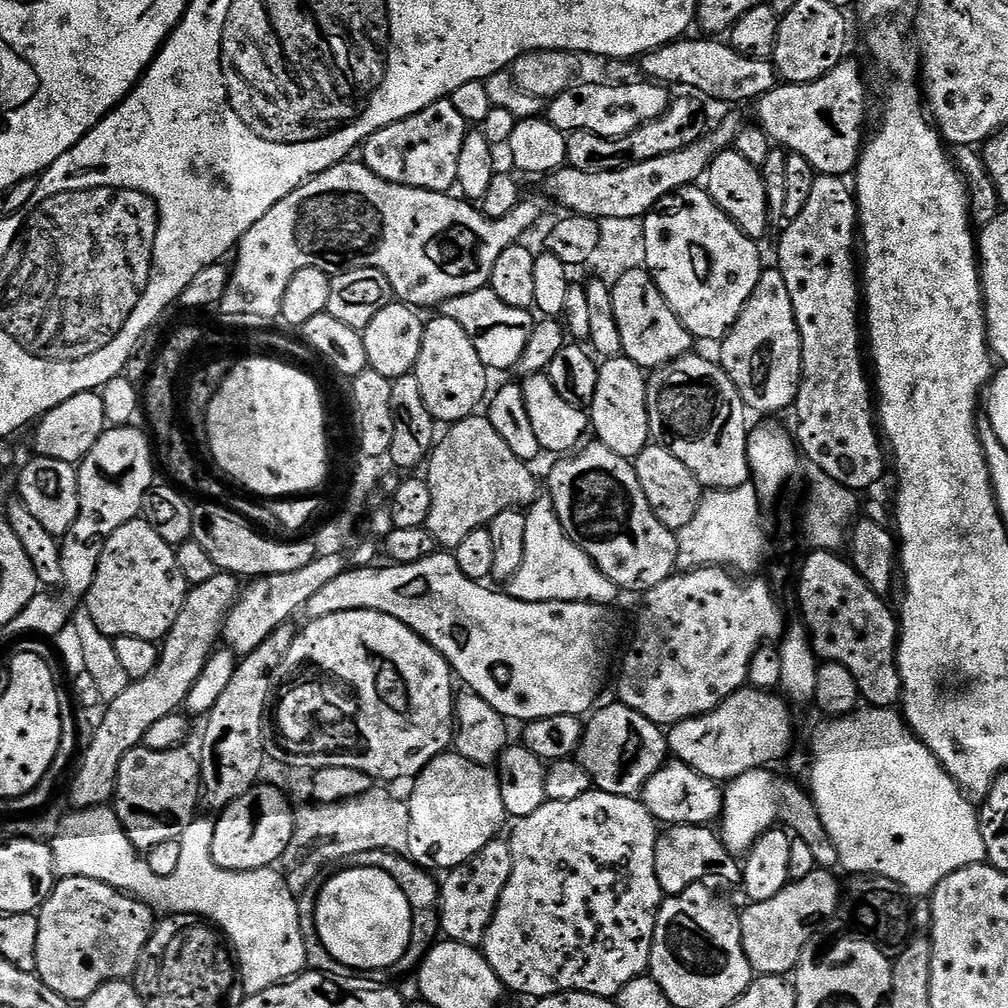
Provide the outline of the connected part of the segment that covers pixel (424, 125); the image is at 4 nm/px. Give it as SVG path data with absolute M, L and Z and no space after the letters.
M445 98L369 136L362 145L362 163L386 182L451 193L457 187L458 154L469 131L470 125L454 110L451 99Z

